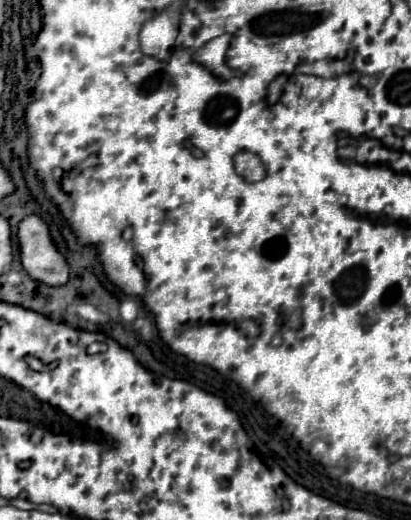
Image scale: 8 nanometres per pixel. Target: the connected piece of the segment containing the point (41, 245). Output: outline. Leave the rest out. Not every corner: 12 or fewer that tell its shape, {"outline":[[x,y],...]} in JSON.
{"outline":[[39,215],[19,223],[29,277],[65,285],[69,265]]}

